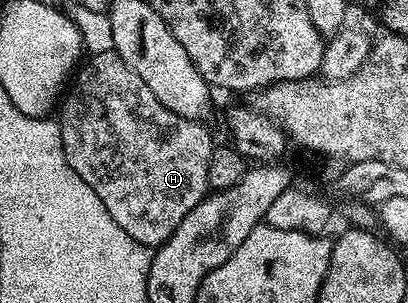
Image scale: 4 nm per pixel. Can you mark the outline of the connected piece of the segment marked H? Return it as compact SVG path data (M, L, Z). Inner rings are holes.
M99 51L92 53L88 59L76 69L73 85L71 80L69 93L68 88L64 93L65 101L64 96L60 101L63 154L71 170L75 170L75 174L79 174L79 178L83 178L83 182L99 194L99 202L107 206L119 227L127 230L127 234L140 244L160 246L210 191L207 166L211 162L215 141L202 121L188 120L163 106L163 102L151 94L147 82L143 82L143 78L139 78L127 62L123 62L118 52Z

